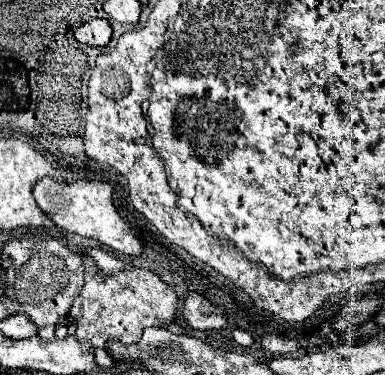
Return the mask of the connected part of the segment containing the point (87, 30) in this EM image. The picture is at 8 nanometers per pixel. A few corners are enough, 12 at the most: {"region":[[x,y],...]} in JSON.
{"region":[[92,19],[74,33],[78,43],[106,47],[112,27]]}

